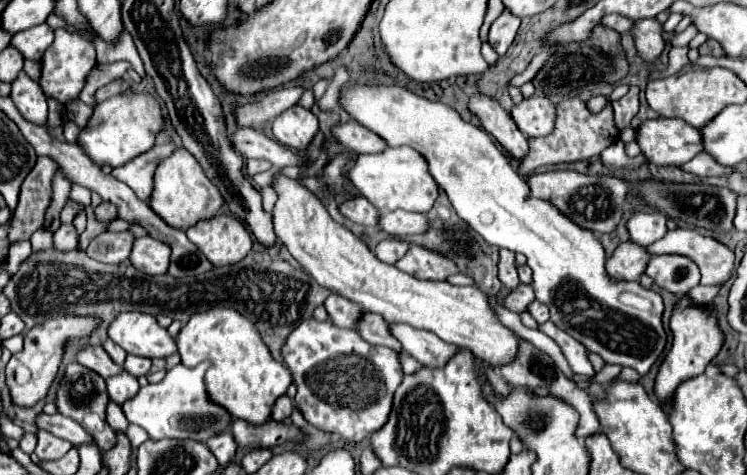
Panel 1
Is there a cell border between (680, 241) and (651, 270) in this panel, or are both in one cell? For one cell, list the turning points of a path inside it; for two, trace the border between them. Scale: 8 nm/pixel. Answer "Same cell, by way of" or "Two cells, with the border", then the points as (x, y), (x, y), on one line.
Two cells, with the border (651, 257), (671, 254), (689, 257), (690, 261), (693, 261), (698, 266), (700, 272), (699, 284)

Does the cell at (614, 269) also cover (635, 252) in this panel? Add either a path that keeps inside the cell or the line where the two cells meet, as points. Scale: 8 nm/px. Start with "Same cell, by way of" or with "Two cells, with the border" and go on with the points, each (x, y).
Same cell, by way of (616, 262)

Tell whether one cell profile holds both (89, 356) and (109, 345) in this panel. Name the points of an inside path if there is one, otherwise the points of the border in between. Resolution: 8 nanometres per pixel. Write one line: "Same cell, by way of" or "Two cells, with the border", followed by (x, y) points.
Two cells, with the border (102, 346), (105, 349), (105, 352), (111, 357), (111, 360), (114, 361), (115, 364), (123, 366)

